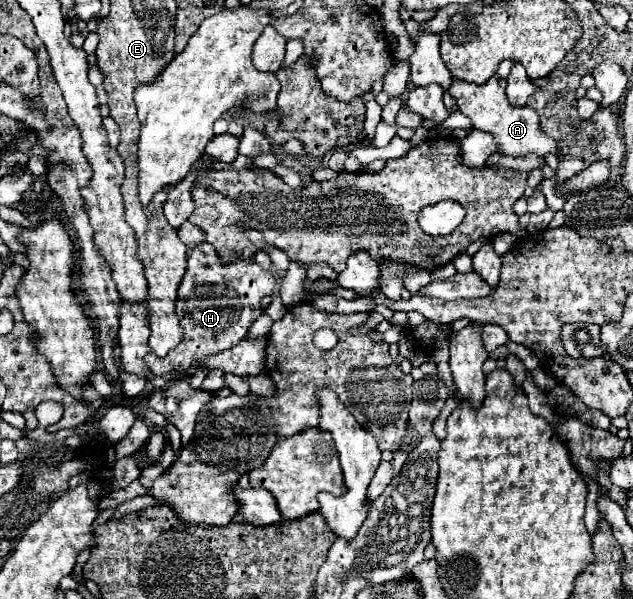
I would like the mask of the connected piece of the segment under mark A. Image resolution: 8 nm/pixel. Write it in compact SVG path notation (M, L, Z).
M499 76L489 78L485 84L477 86L477 84L469 84L463 80L453 80L453 88L449 88L449 94L457 100L459 110L471 118L473 128L489 132L499 148L501 154L507 156L527 156L527 154L537 154L541 158L545 158L547 154L555 154L555 156L563 156L563 150L559 148L559 144L547 136L541 128L539 116L533 108L523 106L511 106L507 96L505 96L505 80Z

